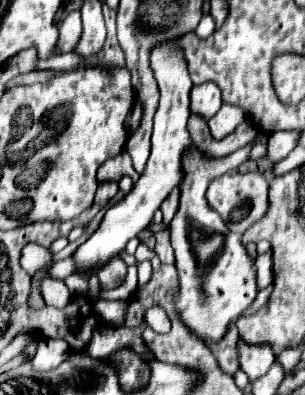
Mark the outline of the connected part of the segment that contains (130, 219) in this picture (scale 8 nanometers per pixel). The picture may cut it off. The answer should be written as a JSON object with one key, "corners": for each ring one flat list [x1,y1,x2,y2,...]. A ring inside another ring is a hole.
{"corners":[[176,38,172,42,164,42,162,46,152,48,150,64,152,64,158,88,160,88,160,104,158,104,158,112,154,116,152,154,148,158,146,170,142,172,138,182,132,186,132,190,122,200,118,200,116,204,112,204,106,210,98,230,72,254,72,258,76,262,76,272,86,274,94,268,102,268,114,256,124,252,130,238,138,236,152,222,152,216,160,208,162,200,182,180,182,152,188,148,188,144,192,144,188,128,186,128,188,118,192,114,190,112,192,80,190,80,190,74,188,74,188,64,184,62,180,40,182,38]]}

